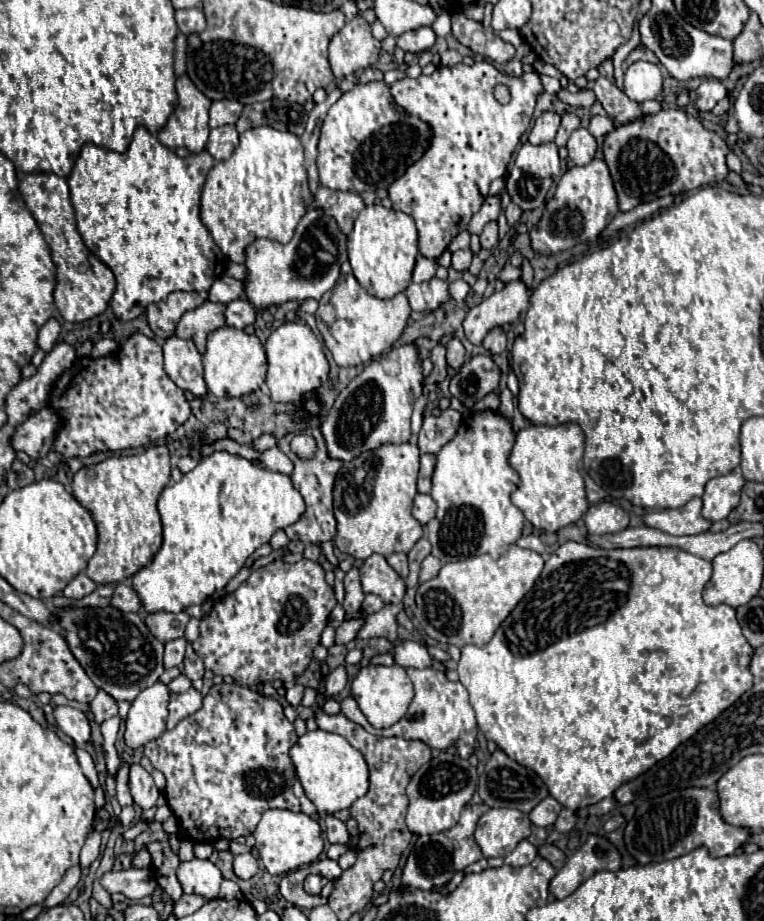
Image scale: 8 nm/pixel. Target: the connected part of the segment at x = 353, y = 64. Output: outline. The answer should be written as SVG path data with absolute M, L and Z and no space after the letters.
M357 15L337 31L329 45L329 61L337 79L373 67L379 61L381 43L371 35L369 23Z

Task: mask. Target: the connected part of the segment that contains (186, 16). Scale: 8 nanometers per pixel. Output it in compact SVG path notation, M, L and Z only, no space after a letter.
M179 9L175 13L175 19L177 19L177 25L179 25L179 31L183 35L191 35L191 33L201 33L205 29L205 15L203 15L203 9Z

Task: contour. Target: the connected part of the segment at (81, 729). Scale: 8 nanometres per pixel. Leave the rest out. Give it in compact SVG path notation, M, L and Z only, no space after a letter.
M69 705L65 707L55 707L55 719L59 723L59 729L63 733L67 733L75 745L85 745L89 739L91 739L91 725L87 721L87 717L79 711L79 709L73 709Z

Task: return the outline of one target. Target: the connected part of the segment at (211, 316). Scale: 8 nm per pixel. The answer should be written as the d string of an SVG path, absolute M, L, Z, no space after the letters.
M205 301L201 307L197 307L195 311L185 313L185 315L181 317L175 335L181 337L181 339L191 339L191 341L195 341L199 353L205 353L207 335L225 325L223 309L225 309L223 303Z

